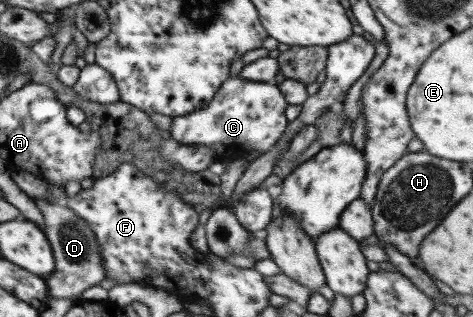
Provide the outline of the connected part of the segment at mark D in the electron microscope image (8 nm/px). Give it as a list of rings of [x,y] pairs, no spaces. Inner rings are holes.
[[[39,197],[33,198],[37,208],[44,218],[45,238],[48,240],[54,259],[54,267],[49,276],[44,279],[49,298],[77,297],[89,286],[95,286],[104,279],[104,270],[99,257],[94,234],[86,226],[85,221],[63,203],[51,203]]]

